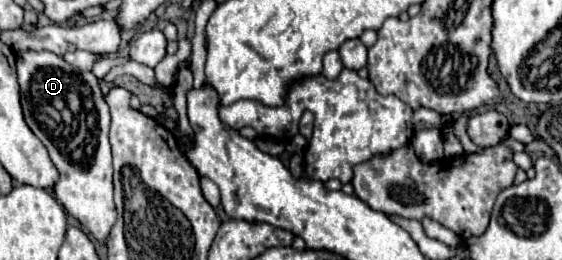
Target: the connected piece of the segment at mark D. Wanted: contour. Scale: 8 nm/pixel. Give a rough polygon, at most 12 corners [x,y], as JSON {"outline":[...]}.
{"outline":[[18,53],[24,119],[92,239],[116,223],[100,81]]}

